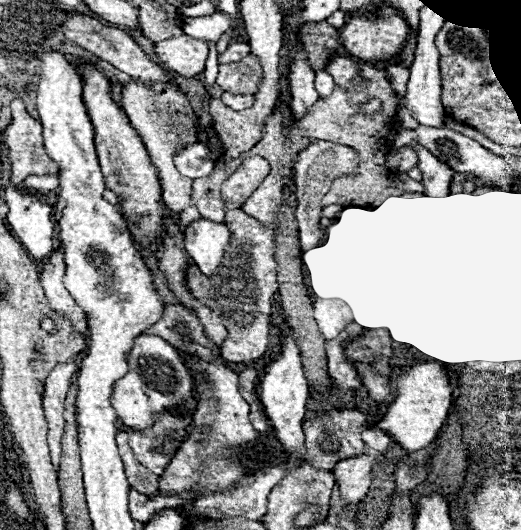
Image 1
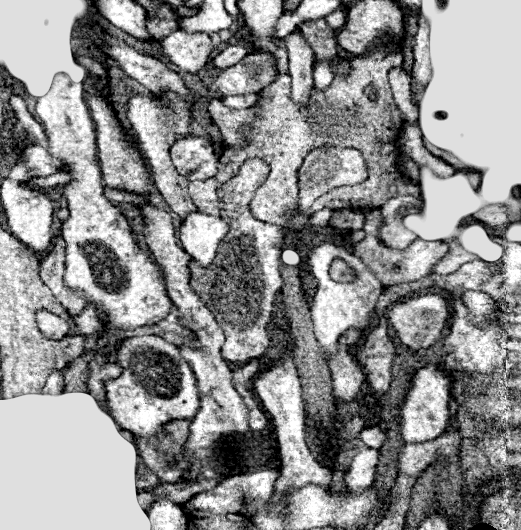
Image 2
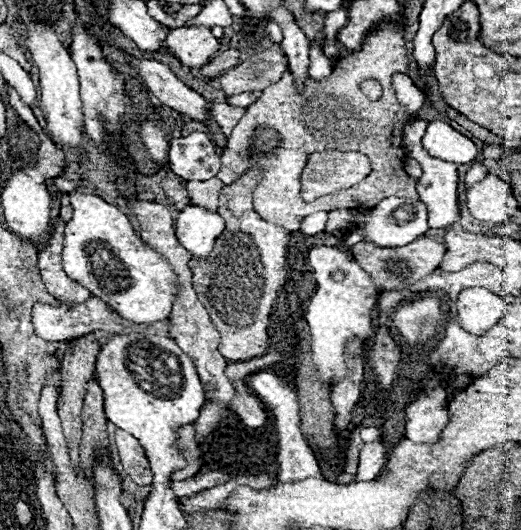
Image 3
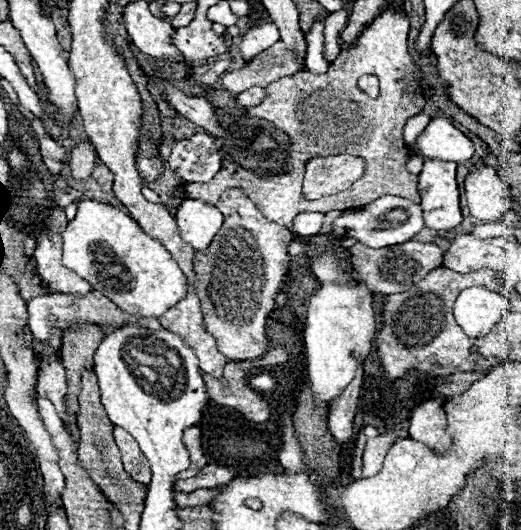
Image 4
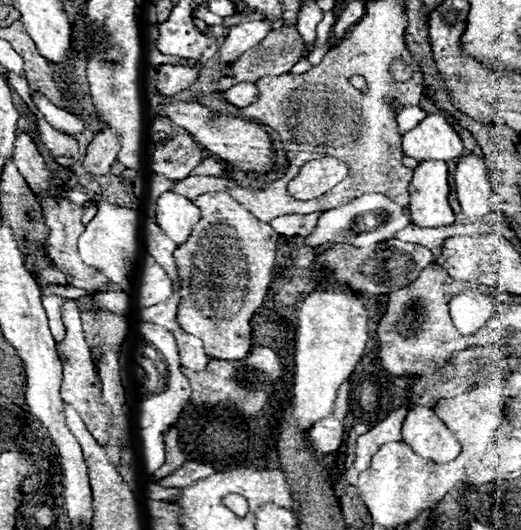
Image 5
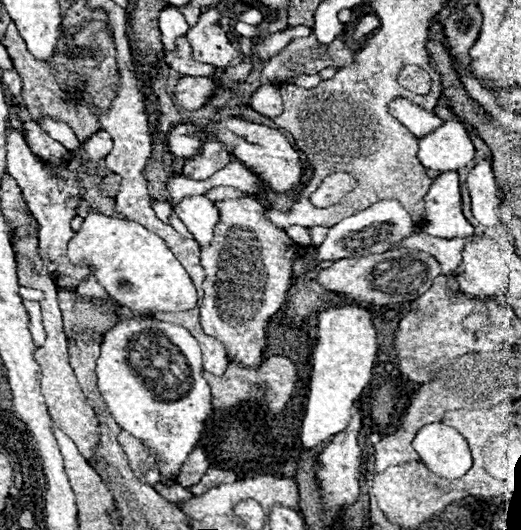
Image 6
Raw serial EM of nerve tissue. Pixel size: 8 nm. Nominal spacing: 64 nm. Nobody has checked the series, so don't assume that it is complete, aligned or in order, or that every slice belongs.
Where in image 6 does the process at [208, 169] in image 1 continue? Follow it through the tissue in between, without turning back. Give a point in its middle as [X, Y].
[214, 156]

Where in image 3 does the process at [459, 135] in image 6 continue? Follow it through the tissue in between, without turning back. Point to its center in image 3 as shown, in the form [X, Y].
[441, 140]

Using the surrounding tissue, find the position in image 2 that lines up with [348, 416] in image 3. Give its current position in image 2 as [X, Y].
[348, 416]

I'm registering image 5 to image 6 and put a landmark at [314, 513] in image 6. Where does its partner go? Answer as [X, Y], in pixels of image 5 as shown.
[299, 504]

